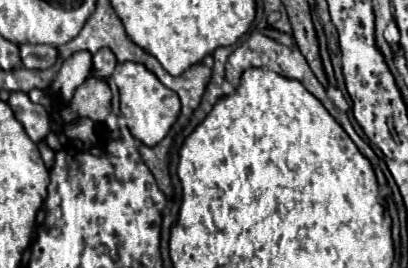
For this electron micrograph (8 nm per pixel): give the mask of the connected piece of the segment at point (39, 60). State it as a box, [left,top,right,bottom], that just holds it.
[20,44,56,68]

